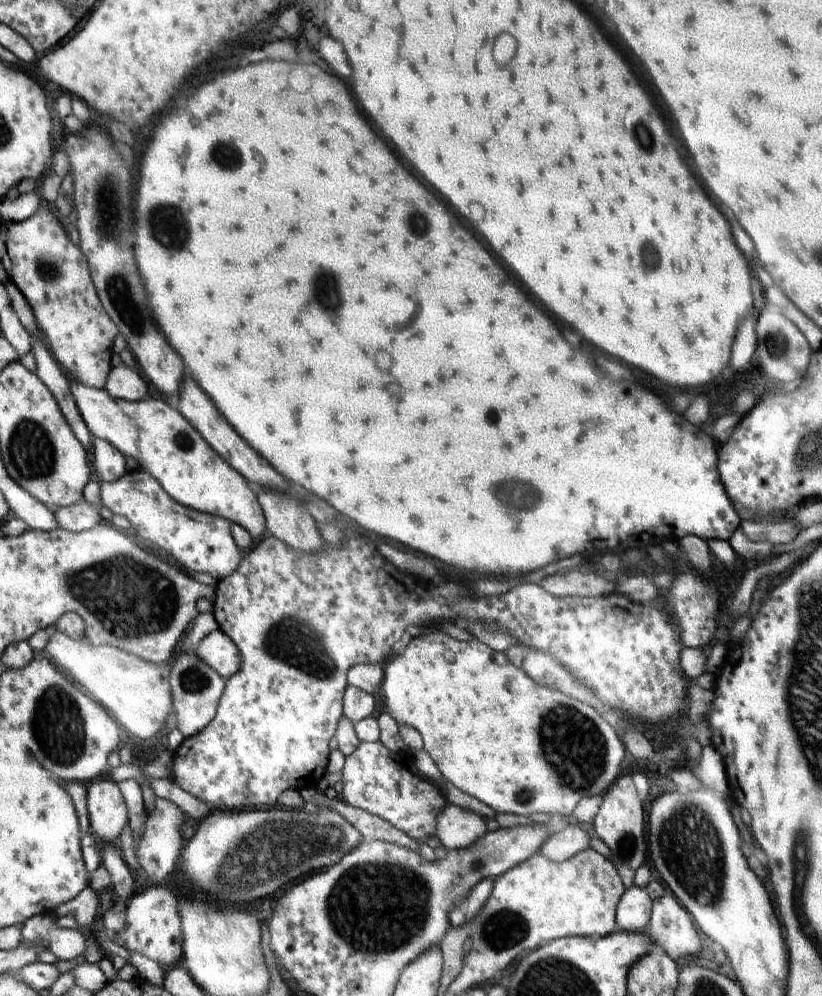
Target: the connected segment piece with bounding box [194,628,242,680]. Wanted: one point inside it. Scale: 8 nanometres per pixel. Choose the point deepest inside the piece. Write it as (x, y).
(216, 649)

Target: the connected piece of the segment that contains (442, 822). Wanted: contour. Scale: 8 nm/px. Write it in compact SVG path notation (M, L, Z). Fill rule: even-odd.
M450 802L442 808L436 820L436 836L448 850L468 848L487 832L482 816Z

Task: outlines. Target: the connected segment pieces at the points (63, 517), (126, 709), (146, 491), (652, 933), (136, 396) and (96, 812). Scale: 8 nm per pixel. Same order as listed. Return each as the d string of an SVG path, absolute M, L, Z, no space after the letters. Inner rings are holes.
M85 500L78 504L54 509L54 518L58 522L58 529L74 534L90 530L104 521L98 511Z
M50 630L50 638L44 649L48 658L62 666L90 692L90 696L106 708L120 724L123 732L149 738L158 734L165 722L174 714L170 686L171 665L148 662L132 656L114 646L92 646L88 637L72 640L64 633Z
M131 465L130 470L118 480L102 481L101 494L102 504L110 512L124 516L138 534L176 558L176 562L189 570L189 574L204 572L219 581L230 576L241 563L244 552L230 534L229 520L178 504L162 490L158 480L142 468Z
M672 894L653 900L653 909L647 926L648 936L669 957L696 956L702 950L698 930L692 916Z
M112 367L106 380L105 389L110 396L125 401L140 401L148 396L148 385L130 367Z
M104 777L90 781L87 810L93 835L98 841L117 845L123 828L128 825L126 802L117 782Z

